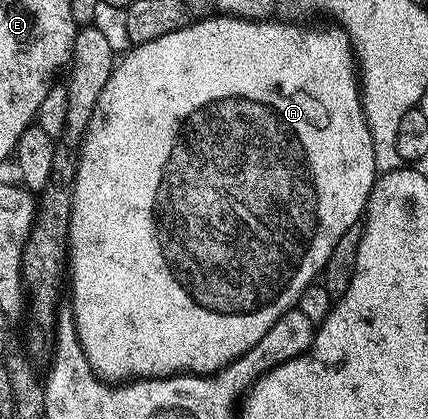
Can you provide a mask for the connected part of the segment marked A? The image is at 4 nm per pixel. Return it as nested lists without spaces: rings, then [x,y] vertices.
[[[208,17],[198,21],[188,22],[187,26],[173,33],[165,33],[165,37],[157,37],[157,41],[140,43],[132,46],[127,56],[118,60],[117,66],[111,73],[111,81],[101,89],[91,114],[91,120],[82,140],[83,148],[77,151],[77,185],[71,189],[71,216],[67,222],[65,242],[65,259],[71,262],[71,312],[69,318],[75,324],[75,332],[87,363],[98,378],[104,381],[134,381],[137,379],[158,379],[190,373],[193,375],[211,375],[215,371],[227,367],[235,359],[241,358],[269,329],[298,304],[301,293],[306,287],[312,286],[322,276],[323,267],[329,261],[329,253],[333,253],[333,245],[345,237],[345,233],[356,226],[364,218],[367,197],[371,186],[377,178],[374,165],[374,153],[370,141],[370,133],[363,116],[360,88],[357,86],[357,66],[355,56],[347,34],[342,29],[334,29],[328,35],[318,35],[315,31],[302,31],[298,22],[275,21],[272,27],[267,21],[252,21],[234,17]]]

